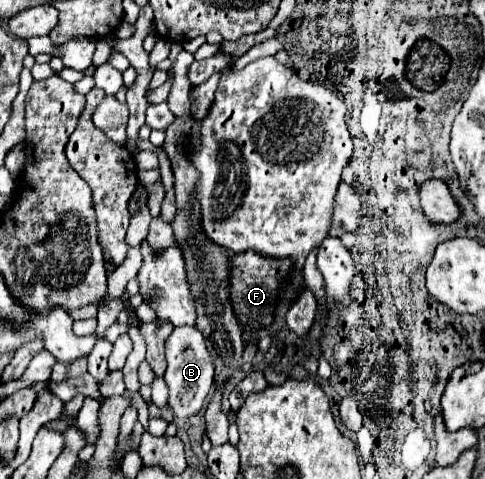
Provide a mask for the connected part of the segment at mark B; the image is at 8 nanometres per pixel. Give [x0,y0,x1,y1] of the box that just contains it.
[165,326,213,418]

